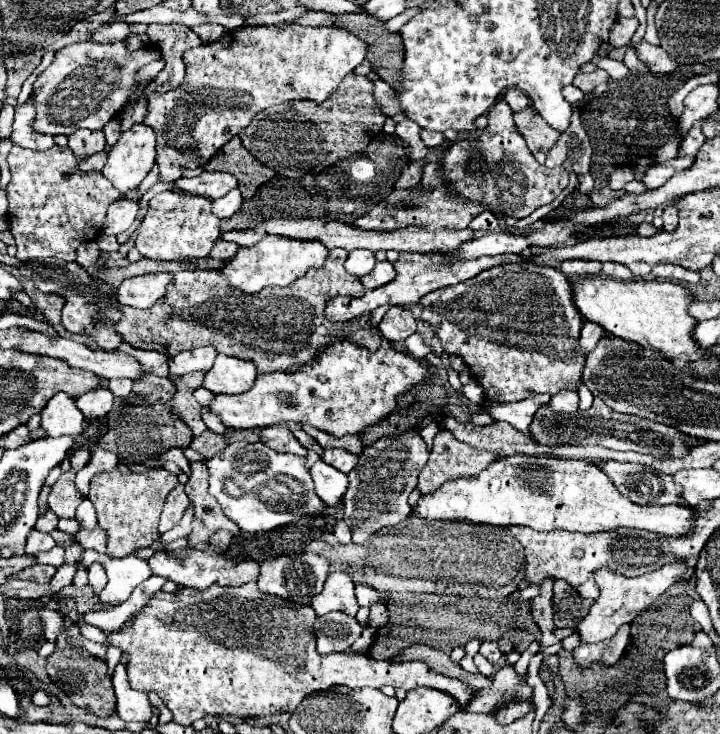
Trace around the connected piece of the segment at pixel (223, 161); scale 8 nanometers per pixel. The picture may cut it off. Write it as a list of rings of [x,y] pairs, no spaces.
[[[234,136],[228,144],[224,144],[218,150],[218,154],[214,154],[208,160],[208,164],[204,168],[236,174],[236,178],[240,180],[240,192],[246,200],[254,196],[258,186],[262,186],[264,182],[268,182],[272,178],[270,172],[276,174],[274,170],[270,170],[268,166],[264,166],[256,158],[252,158],[252,154],[248,150],[244,150],[238,136]]]

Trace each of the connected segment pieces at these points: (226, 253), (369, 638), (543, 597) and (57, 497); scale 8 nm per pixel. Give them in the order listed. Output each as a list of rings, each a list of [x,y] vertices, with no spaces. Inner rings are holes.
[[[218,238],[214,242],[214,248],[210,252],[210,258],[234,258],[238,252],[238,246],[234,242],[228,242],[224,238]]]
[[[368,626],[368,628],[364,628],[364,632],[362,632],[362,636],[352,644],[352,650],[354,652],[362,652],[362,650],[366,650],[368,646],[372,646],[372,642],[374,642],[374,628],[372,626]]]
[[[546,580],[540,586],[540,590],[542,590],[542,594],[532,600],[532,616],[534,616],[534,622],[542,630],[542,646],[550,646],[550,644],[558,642],[552,634],[552,630],[556,628],[554,622],[552,622],[552,616],[554,616],[554,610],[552,610],[552,580]]]
[[[68,470],[52,486],[52,492],[48,496],[48,506],[58,518],[74,518],[76,508],[84,500],[84,496],[78,492],[74,480],[76,480],[76,472]]]

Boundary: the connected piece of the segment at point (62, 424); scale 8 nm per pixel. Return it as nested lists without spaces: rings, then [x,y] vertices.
[[[58,392],[42,410],[42,428],[48,436],[72,436],[78,442],[84,432],[84,414],[78,410],[74,398]]]

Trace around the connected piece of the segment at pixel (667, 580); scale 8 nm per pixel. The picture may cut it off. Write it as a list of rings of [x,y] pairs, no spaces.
[[[672,562],[654,572],[648,572],[644,576],[626,578],[608,568],[600,568],[596,572],[596,584],[600,586],[600,598],[592,604],[588,616],[578,624],[578,634],[580,634],[582,642],[592,644],[592,642],[612,638],[622,624],[626,624],[626,622],[630,624],[640,612],[644,612],[652,602],[656,602],[672,584],[676,584],[684,576],[684,570],[686,570],[684,562]]]

